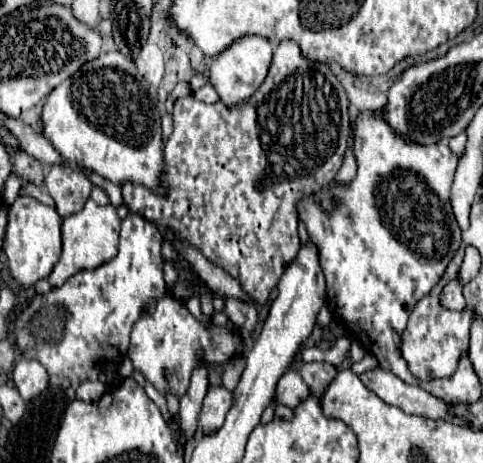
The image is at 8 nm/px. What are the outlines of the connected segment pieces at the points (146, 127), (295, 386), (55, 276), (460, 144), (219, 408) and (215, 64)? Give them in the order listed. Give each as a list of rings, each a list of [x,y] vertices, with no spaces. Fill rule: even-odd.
[[[110,51],[110,53],[102,53],[98,59],[94,61],[88,61],[84,63],[70,79],[66,79],[64,83],[60,83],[56,89],[52,89],[52,93],[48,93],[48,97],[44,99],[44,105],[42,105],[42,133],[44,137],[52,143],[52,147],[62,155],[62,159],[66,163],[82,163],[86,169],[92,169],[94,173],[122,185],[124,181],[132,181],[132,183],[140,183],[152,191],[164,191],[160,187],[160,175],[162,175],[162,169],[164,169],[164,157],[162,157],[162,129],[160,129],[160,111],[158,111],[158,93],[156,93],[156,87],[152,87],[136,69],[134,61],[130,57],[124,57],[120,51]]]
[[[288,369],[278,381],[272,403],[294,409],[300,401],[304,401],[308,397],[310,397],[310,391],[308,391],[308,385],[304,383],[304,379],[300,377],[300,373],[296,369]]]
[[[88,199],[80,213],[66,217],[62,223],[62,255],[52,269],[48,283],[52,287],[60,287],[68,277],[72,277],[72,273],[78,273],[82,269],[96,269],[96,265],[110,261],[118,253],[118,233],[120,217],[116,213],[116,207],[114,205],[100,207],[92,199]]]
[[[460,133],[458,137],[452,137],[450,143],[448,143],[448,147],[450,147],[452,153],[460,159],[460,157],[464,155],[464,147],[466,147],[466,133]]]
[[[222,385],[210,387],[204,397],[198,433],[200,435],[216,433],[216,429],[220,429],[220,425],[224,423],[230,405],[232,405],[232,393],[226,387],[222,387]]]
[[[242,37],[212,61],[210,71],[208,71],[208,81],[220,95],[220,101],[224,101],[228,109],[232,109],[234,105],[246,101],[264,83],[270,61],[272,61],[272,43],[268,39]]]

